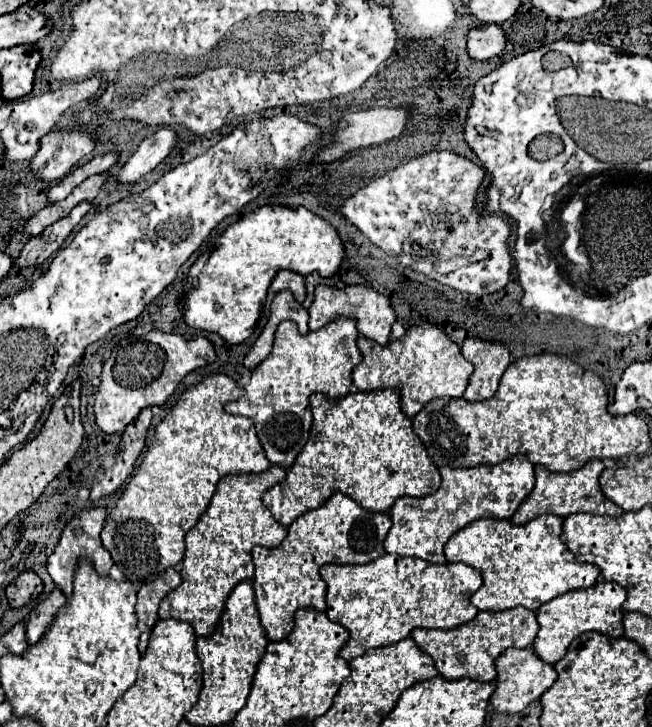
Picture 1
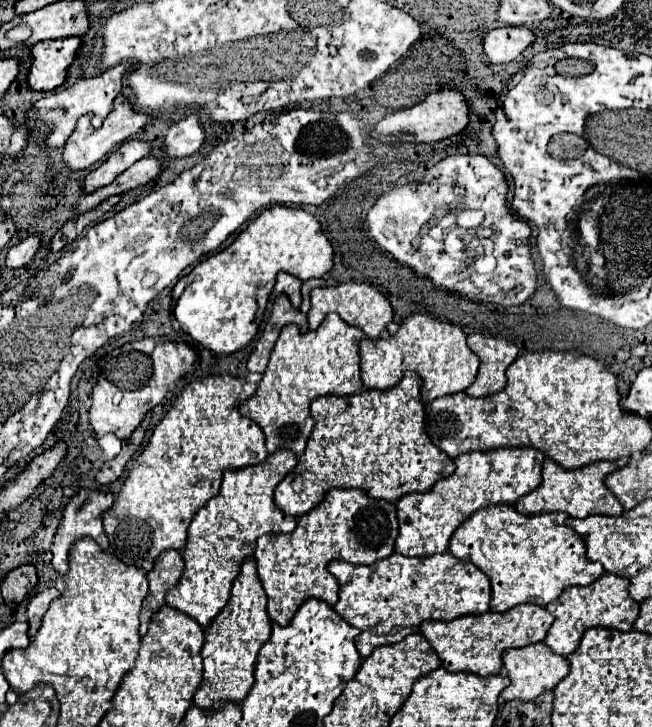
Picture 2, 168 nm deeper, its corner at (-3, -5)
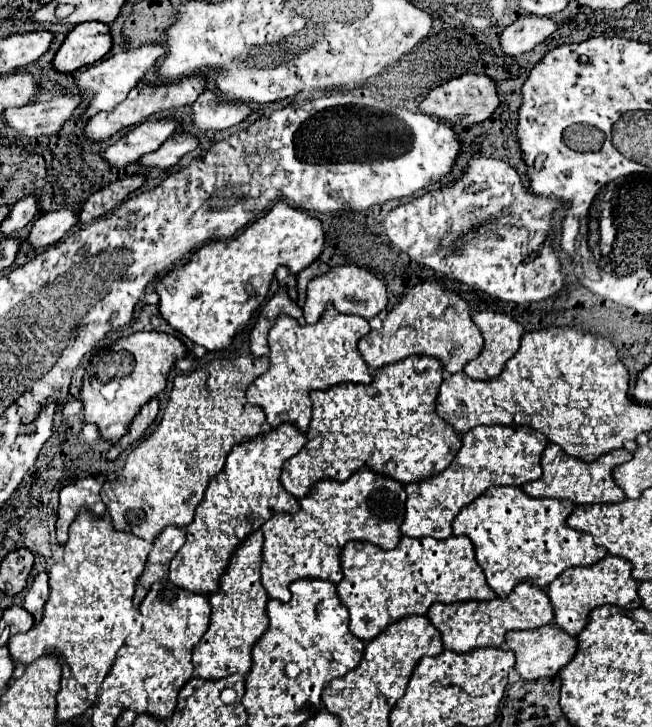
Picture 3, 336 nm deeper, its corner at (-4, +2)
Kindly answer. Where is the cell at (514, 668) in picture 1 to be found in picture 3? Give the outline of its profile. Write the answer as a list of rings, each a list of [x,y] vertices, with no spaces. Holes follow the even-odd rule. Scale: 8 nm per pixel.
[[[556,623],[532,629],[532,631],[510,631],[506,635],[506,649],[510,649],[516,655],[514,669],[520,673],[524,681],[542,679],[542,677],[554,677],[576,653],[576,639],[568,637]]]

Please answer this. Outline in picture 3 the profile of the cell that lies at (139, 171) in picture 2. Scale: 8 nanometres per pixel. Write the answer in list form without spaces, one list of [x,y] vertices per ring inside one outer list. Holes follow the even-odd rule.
[[[174,135],[168,141],[164,141],[160,145],[160,149],[144,155],[142,159],[138,159],[140,167],[158,167],[158,169],[168,169],[172,165],[176,165],[180,161],[182,155],[190,153],[192,149],[196,149],[198,141],[192,135]]]

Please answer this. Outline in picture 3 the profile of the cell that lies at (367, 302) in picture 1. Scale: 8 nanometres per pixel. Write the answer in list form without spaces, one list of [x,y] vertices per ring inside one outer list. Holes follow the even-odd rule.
[[[342,265],[342,267],[330,269],[326,275],[314,277],[308,283],[308,297],[306,297],[306,305],[304,305],[306,323],[316,323],[328,303],[332,303],[340,313],[372,319],[386,309],[388,291],[386,291],[386,285],[380,279],[376,279],[372,273],[368,273],[366,269],[362,269],[358,265]]]

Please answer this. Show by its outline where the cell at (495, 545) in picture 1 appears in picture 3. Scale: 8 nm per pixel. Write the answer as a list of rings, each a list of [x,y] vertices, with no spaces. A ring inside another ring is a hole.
[[[494,487],[482,493],[476,501],[466,505],[452,523],[454,535],[466,535],[476,547],[476,561],[484,569],[488,585],[496,591],[498,597],[508,597],[512,589],[524,581],[548,589],[548,585],[566,569],[588,567],[606,557],[606,549],[594,545],[592,535],[568,527],[566,519],[574,509],[574,503],[564,499],[532,499],[522,493],[520,487]]]

